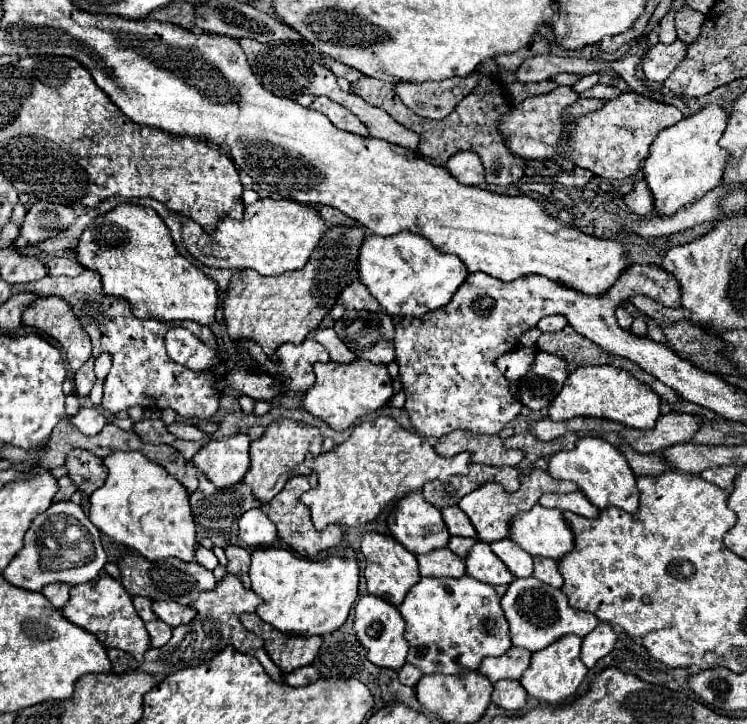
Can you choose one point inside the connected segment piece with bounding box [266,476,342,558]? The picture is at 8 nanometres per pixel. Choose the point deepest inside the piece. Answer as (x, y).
(292, 518)

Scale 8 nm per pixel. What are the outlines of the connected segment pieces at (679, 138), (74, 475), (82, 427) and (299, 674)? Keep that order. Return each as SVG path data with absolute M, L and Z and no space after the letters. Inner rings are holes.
M710 104L690 118L664 128L650 146L650 156L644 162L644 180L654 196L654 212L658 216L672 216L678 208L700 200L706 192L722 182L722 172L728 164L728 152L718 146L726 128L728 114Z
M82 448L70 450L66 456L66 468L78 490L86 494L92 494L106 480L106 466L102 464L102 458Z
M82 408L76 416L70 418L70 422L86 436L94 436L98 434L106 424L108 418L98 410L98 408Z
M302 666L302 668L296 668L294 672L288 672L288 674L282 674L284 682L288 686L306 686L314 680L318 680L318 672L312 668L312 666Z

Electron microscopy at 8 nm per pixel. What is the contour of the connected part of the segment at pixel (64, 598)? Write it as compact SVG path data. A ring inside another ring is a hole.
M48 584L42 588L42 594L52 602L54 608L62 608L66 602L68 602L68 592L70 592L70 586L68 584Z

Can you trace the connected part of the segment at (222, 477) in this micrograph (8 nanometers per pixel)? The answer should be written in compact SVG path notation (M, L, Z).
M232 434L226 438L216 438L202 446L192 462L200 472L208 476L208 480L226 488L238 484L250 466L250 438L246 434Z

